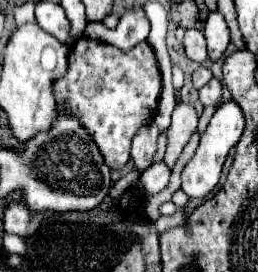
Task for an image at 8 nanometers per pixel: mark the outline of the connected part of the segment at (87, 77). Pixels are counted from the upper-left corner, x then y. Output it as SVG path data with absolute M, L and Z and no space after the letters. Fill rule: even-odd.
M79 38L69 52L69 70L55 82L55 100L65 110L77 110L89 134L97 142L105 162L111 168L121 168L129 160L131 138L157 108L161 94L161 72L155 52L147 42L137 44L129 52L121 52L111 44Z

